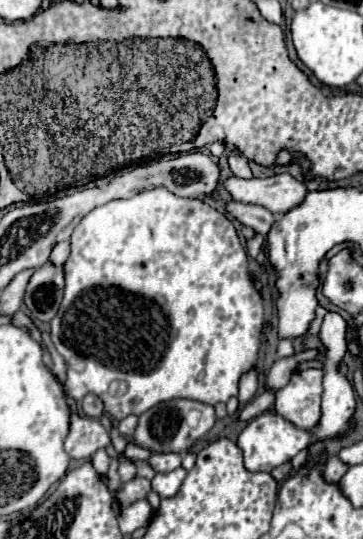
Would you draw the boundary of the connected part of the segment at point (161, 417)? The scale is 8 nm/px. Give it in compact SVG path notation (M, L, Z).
M171 399L139 415L139 425L135 429L133 443L151 453L183 453L189 451L191 445L213 427L213 423L215 423L215 411L211 405L191 399Z

